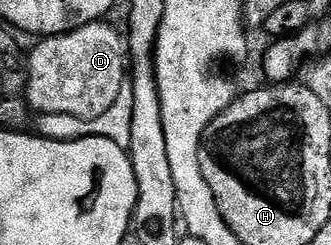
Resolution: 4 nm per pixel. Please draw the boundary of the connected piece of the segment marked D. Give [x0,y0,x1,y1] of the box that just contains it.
[24,20,131,121]

